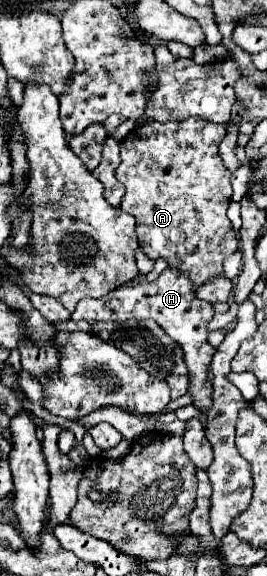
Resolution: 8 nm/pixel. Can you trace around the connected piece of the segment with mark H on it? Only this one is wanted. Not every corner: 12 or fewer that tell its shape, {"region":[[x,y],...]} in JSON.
{"region":[[166,268],[78,302],[72,320],[156,320],[184,352],[200,416],[212,402],[214,310]]}

